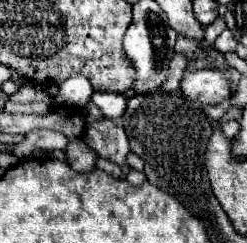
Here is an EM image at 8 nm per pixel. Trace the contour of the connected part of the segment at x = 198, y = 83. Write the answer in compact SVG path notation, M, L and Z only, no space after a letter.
M203 69L195 73L185 73L181 81L181 95L191 101L217 105L231 97L231 83L225 71L219 71L219 69Z

